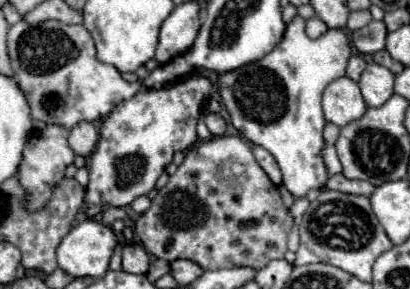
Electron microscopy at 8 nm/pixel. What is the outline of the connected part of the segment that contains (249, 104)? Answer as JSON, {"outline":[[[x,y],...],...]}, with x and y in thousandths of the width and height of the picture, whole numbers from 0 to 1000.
{"outline":[[[720,55],[690,118],[690,138],[632,215],[602,221],[593,235],[578,235],[568,249],[539,256],[534,270],[534,325],[544,339],[544,360],[554,388],[563,394],[568,436],[588,457],[593,478],[602,478],[612,498],[632,498],[646,519],[666,533],[676,554],[685,595],[690,595],[690,644],[710,664],[720,692],[744,685],[759,651],[778,651],[798,630],[798,574],[788,567],[788,540],[778,526],[788,519],[788,443],[793,443],[793,401],[783,381],[783,325],[802,284],[817,270],[841,263],[846,208],[856,194],[856,152],[837,104],[798,104],[783,131],[759,138],[744,118],[744,69],[734,55]]]}

